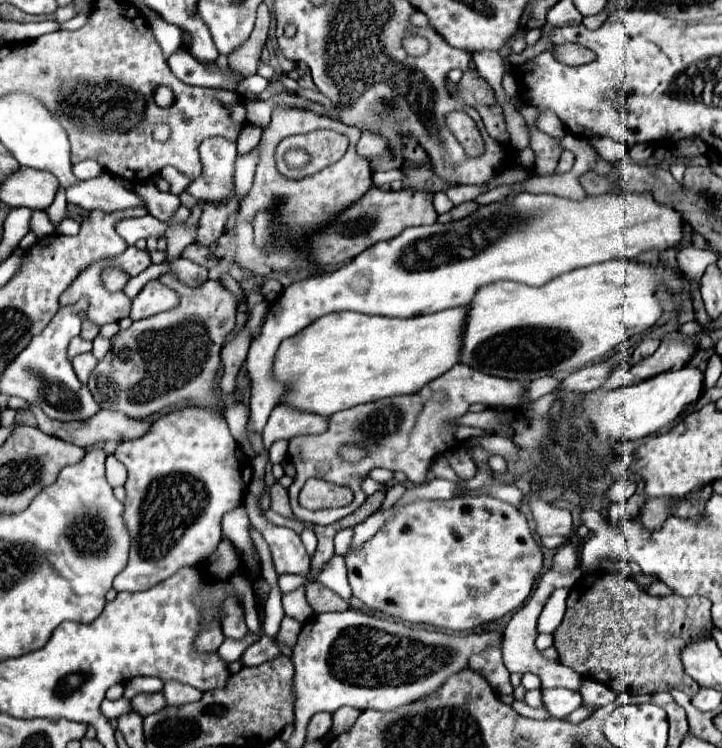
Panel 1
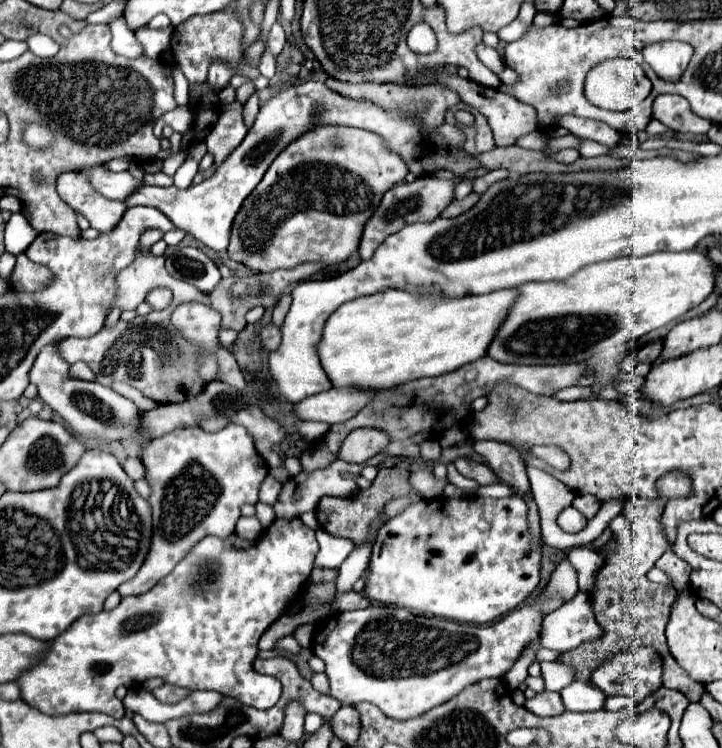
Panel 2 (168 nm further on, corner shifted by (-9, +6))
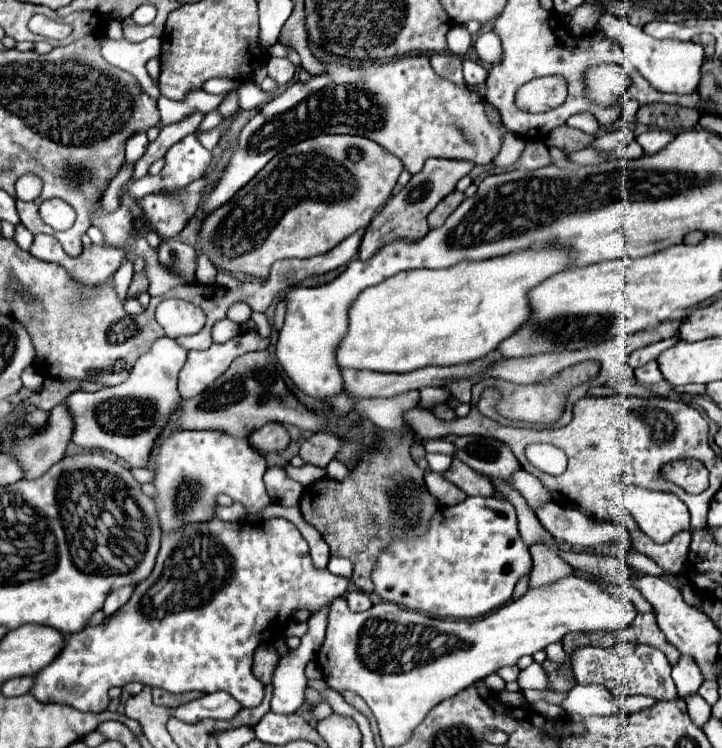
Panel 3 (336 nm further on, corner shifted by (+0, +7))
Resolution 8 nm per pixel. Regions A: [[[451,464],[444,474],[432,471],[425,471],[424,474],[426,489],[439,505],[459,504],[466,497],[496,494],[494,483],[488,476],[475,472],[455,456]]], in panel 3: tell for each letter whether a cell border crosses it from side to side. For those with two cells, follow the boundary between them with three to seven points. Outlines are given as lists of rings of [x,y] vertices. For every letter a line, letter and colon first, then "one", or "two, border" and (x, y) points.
A: two, border (443, 476), (457, 485), (467, 496)

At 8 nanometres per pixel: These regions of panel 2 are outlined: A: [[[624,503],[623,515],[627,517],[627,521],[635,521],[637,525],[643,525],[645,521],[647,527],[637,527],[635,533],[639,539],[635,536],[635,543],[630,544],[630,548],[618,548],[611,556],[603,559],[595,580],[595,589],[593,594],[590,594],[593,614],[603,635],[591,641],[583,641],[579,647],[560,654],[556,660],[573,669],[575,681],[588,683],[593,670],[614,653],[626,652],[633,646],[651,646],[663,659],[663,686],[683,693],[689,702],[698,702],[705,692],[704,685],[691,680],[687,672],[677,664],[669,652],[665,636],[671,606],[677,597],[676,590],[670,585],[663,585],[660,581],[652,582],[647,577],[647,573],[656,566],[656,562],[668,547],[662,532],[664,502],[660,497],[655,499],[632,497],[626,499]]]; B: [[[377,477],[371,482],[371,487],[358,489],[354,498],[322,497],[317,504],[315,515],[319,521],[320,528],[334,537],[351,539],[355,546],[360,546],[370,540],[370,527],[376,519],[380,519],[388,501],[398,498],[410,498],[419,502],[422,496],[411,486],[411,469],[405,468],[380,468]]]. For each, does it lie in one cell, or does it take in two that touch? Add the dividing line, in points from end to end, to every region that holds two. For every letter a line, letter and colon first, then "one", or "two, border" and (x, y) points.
A: one
B: one

